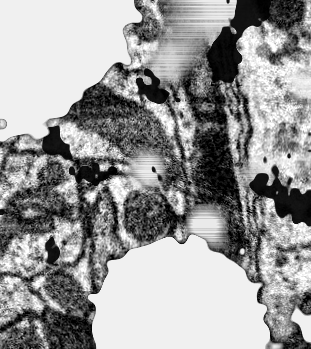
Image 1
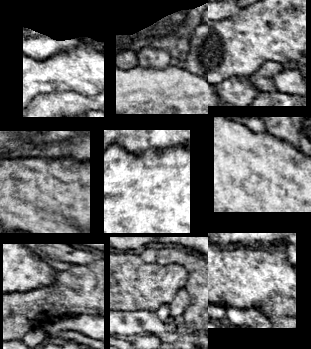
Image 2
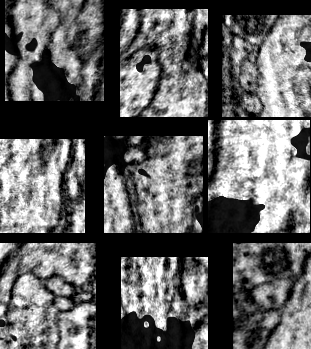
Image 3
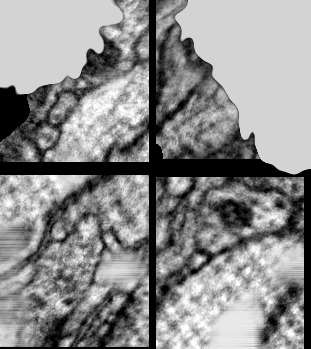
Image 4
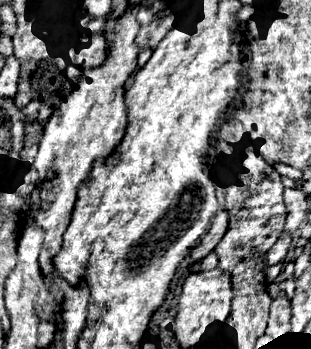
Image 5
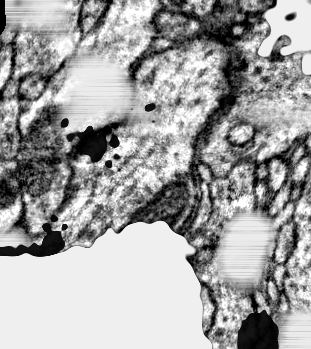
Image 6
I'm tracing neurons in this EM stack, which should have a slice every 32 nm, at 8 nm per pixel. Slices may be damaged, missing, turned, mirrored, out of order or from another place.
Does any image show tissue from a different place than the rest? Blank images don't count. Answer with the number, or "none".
1

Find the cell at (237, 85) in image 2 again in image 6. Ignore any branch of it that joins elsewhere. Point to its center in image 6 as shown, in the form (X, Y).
(94, 9)

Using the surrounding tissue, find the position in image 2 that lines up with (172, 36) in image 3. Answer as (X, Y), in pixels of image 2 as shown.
(64, 294)

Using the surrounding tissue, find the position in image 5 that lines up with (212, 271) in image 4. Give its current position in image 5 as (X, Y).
(159, 58)

